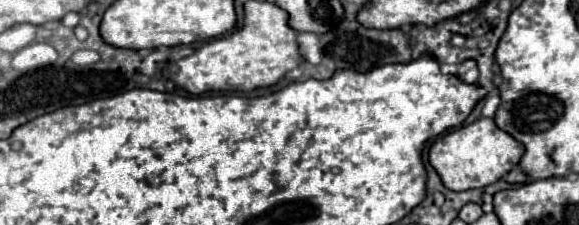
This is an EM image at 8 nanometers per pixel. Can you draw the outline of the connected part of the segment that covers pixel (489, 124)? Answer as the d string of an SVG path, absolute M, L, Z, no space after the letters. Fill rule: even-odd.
M482 117L470 125L454 129L440 139L436 139L430 147L430 163L442 177L442 183L452 191L466 189L482 189L486 185L496 183L508 171L512 171L524 155L524 145L512 139L506 131L502 131L494 119Z

